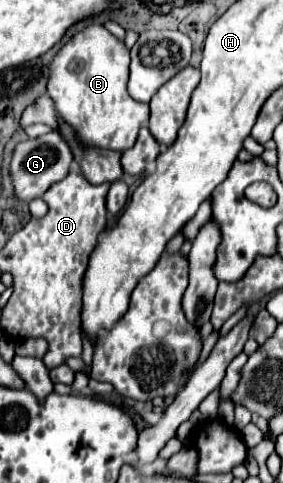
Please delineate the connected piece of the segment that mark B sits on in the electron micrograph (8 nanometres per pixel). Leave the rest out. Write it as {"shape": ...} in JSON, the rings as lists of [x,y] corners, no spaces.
{"shape":[[[91,22],[83,30],[73,34],[69,42],[63,44],[61,50],[53,56],[49,66],[47,94],[53,98],[59,116],[75,128],[77,136],[85,144],[123,152],[135,144],[139,128],[145,126],[149,120],[149,104],[135,102],[127,92],[127,82],[129,82],[129,48],[125,46],[123,40],[115,38],[105,26]]]}

